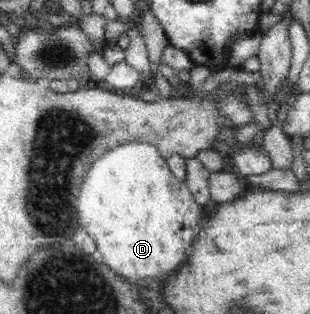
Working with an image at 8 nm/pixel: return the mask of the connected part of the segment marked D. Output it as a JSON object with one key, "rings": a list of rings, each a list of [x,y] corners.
{"rings":[[[139,141],[124,143],[112,149],[107,149],[102,156],[96,159],[96,162],[92,163],[80,187],[76,213],[78,214],[78,225],[96,242],[98,250],[100,250],[102,256],[104,256],[104,264],[106,264],[112,272],[116,272],[116,274],[120,274],[120,276],[138,278],[138,280],[142,280],[142,278],[156,278],[156,276],[172,274],[174,270],[178,270],[178,266],[186,260],[186,252],[188,252],[188,248],[190,248],[192,242],[194,242],[194,234],[198,236],[198,232],[200,232],[204,214],[202,208],[198,207],[198,204],[195,202],[185,181],[180,181],[174,177],[168,165],[166,165],[166,161],[162,159],[162,155],[160,155],[158,149],[146,142]]]}

